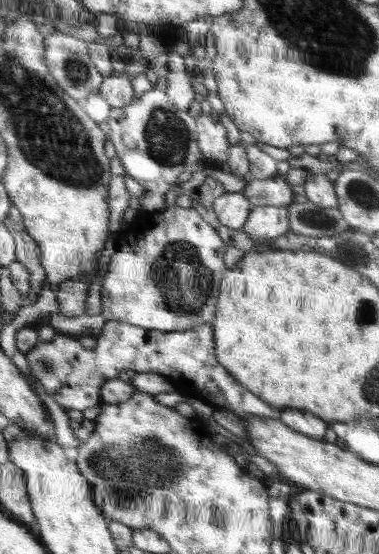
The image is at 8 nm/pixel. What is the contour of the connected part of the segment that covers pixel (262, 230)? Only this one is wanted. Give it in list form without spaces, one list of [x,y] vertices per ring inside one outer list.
[[[259,206],[250,210],[243,231],[255,241],[266,244],[289,232],[288,206]]]

